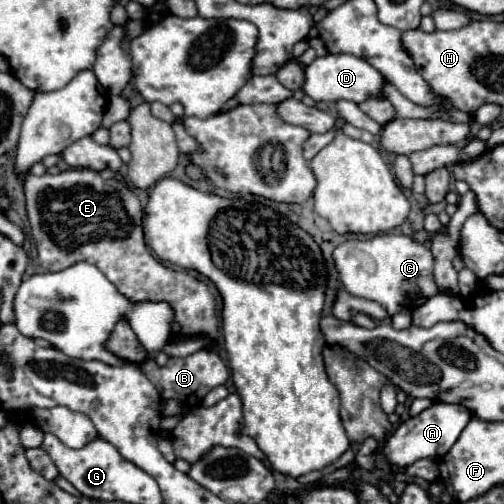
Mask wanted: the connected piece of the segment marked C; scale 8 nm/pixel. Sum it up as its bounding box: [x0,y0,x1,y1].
[333,235,437,315]

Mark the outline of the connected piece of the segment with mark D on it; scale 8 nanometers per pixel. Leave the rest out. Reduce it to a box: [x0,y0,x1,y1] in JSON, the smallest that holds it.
[303,55,387,103]

